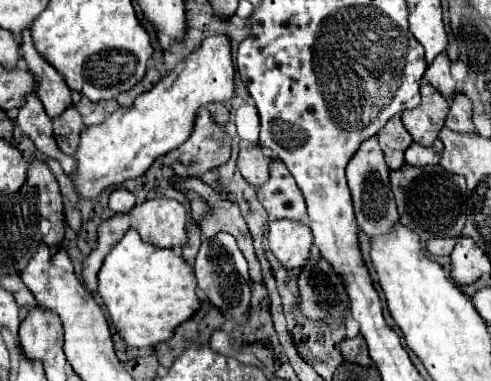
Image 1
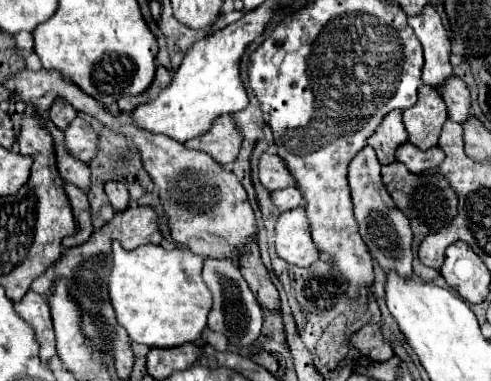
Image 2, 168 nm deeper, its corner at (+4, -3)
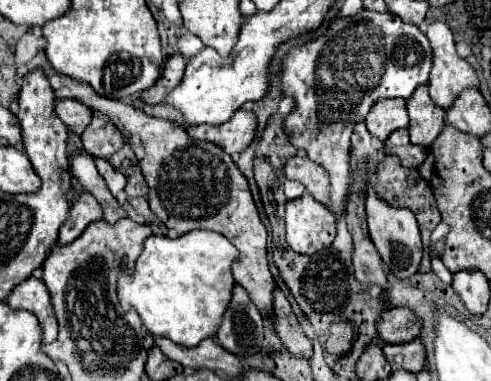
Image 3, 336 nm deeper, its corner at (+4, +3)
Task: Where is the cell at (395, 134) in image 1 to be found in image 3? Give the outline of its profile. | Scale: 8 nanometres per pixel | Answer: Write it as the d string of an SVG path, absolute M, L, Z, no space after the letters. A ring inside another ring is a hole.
M378 99L366 117L366 127L380 141L386 141L386 137L392 131L400 127L408 127L406 101L404 99Z

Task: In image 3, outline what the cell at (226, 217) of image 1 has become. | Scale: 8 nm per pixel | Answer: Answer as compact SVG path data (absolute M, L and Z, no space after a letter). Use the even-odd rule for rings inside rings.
M280 289L274 291L274 331L282 339L284 347L290 351L290 355L300 357L300 359L310 359L312 357L312 341L304 335L288 299Z

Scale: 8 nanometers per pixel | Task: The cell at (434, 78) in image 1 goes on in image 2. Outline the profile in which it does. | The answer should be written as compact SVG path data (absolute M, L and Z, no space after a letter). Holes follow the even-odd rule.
M448 77L440 87L438 87L446 107L448 107L448 117L456 123L466 121L470 115L470 91L466 83L460 77Z

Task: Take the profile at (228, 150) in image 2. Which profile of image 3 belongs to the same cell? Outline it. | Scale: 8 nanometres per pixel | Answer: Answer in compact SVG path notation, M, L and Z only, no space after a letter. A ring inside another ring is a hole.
M238 109L238 113L234 113L234 117L224 125L196 125L188 129L188 135L194 139L212 141L228 155L236 155L252 143L256 135L256 123L258 121L252 111Z

